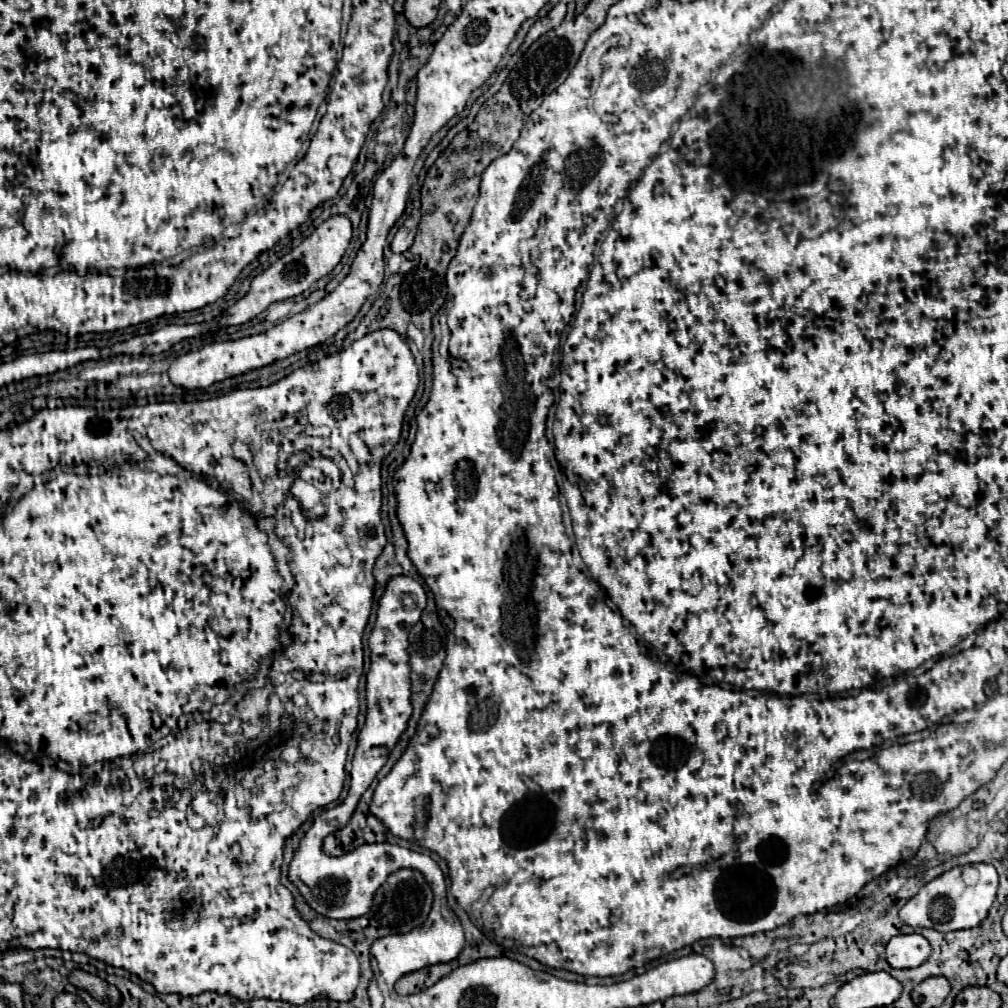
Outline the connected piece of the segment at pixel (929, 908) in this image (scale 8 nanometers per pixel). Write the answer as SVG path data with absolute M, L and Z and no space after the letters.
M988 863L960 865L926 883L900 909L900 919L910 927L930 927L936 931L958 931L976 927L990 911L998 891L998 873Z

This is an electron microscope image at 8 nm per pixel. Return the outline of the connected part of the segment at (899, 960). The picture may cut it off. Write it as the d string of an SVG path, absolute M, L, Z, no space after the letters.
M896 935L886 945L886 961L894 969L912 969L922 965L932 953L930 943L918 935Z

